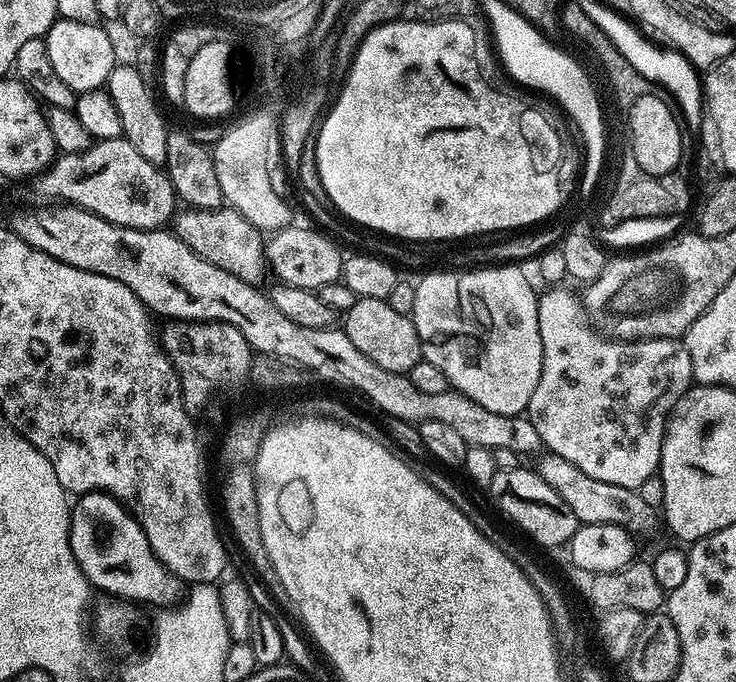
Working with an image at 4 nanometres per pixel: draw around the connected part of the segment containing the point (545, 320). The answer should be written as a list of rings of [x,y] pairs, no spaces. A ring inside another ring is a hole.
[[[552,286],[541,291],[538,296],[538,330],[542,334],[542,374],[538,386],[534,390],[534,398],[528,403],[527,418],[538,430],[538,438],[542,438],[544,448],[553,456],[566,458],[566,462],[574,462],[582,474],[590,474],[590,478],[598,478],[598,482],[610,482],[614,486],[626,486],[639,489],[646,478],[657,475],[660,466],[660,451],[664,441],[664,424],[668,415],[672,413],[672,407],[693,387],[692,367],[690,366],[690,354],[686,346],[679,339],[665,338],[663,340],[621,340],[609,338],[603,331],[594,327],[594,321],[588,315],[588,309],[583,299],[576,296],[568,289],[568,286]]]

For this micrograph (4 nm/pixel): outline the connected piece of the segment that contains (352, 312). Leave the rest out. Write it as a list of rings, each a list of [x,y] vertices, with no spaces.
[[[357,298],[354,306],[343,313],[342,320],[342,331],[350,338],[350,342],[354,342],[354,346],[358,346],[358,350],[362,350],[362,354],[366,354],[370,362],[382,366],[382,370],[408,374],[422,358],[418,330],[411,316],[397,314],[387,300]]]

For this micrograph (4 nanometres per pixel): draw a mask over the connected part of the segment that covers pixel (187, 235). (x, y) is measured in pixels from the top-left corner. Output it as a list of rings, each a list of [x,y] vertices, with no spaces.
[[[222,206],[211,212],[180,210],[175,213],[175,224],[175,235],[179,236],[182,242],[186,242],[186,246],[190,246],[194,254],[206,258],[206,262],[242,278],[248,284],[259,285],[264,272],[266,276],[265,237],[259,228],[246,222],[246,218],[242,218],[242,214],[238,214],[233,208]]]

